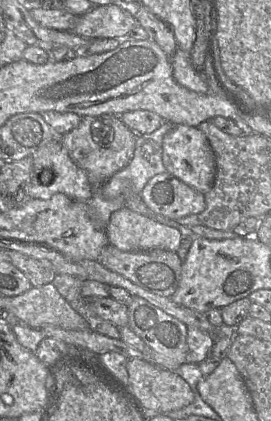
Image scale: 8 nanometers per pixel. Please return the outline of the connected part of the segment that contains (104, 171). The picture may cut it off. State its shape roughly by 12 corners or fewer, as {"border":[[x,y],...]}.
{"border":[[120,115],[81,117],[58,136],[100,187],[134,155]]}

